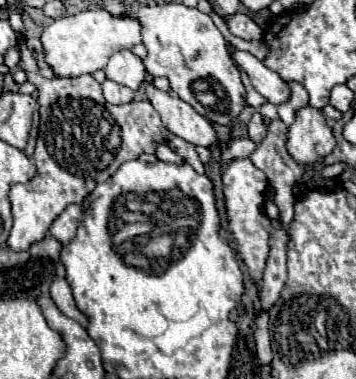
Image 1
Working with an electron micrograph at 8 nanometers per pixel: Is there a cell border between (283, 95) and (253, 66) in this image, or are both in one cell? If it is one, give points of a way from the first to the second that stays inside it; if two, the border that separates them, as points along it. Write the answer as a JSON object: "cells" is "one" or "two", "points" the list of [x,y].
{"cells":"one","points":[[270,83]]}

